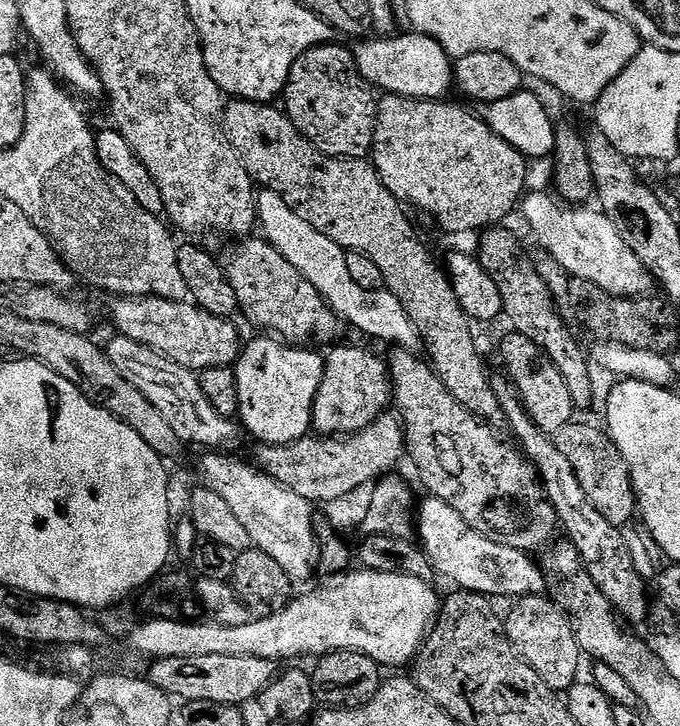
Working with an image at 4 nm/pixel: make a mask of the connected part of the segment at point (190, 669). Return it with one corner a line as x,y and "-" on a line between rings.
198,654
194,658
166,658
165,660
153,660
150,667
152,669
146,672
147,679
152,681
154,686
158,686
164,692
167,692
169,697
175,698
177,701
184,700
183,702
222,702
223,704
234,704
237,706
245,706
255,701
266,690
266,686
270,686
270,682
275,680
278,675
278,664
274,660
263,660
262,658
237,658
228,656
226,654

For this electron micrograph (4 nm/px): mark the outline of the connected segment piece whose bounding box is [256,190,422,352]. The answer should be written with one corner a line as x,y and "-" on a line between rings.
261,191
256,197
256,218
263,239
294,266
322,294
322,298
336,311
337,316
345,325
357,328
364,336
373,336
376,340
385,340
388,344
396,344
397,349
405,352
416,352
421,347
420,330
406,314
402,302
394,298
390,291
371,292
362,290
352,279
346,267
346,251
338,246
322,230
314,230
306,218
298,218
290,206
277,192

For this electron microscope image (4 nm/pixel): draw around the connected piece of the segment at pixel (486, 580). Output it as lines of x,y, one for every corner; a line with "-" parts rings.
429,495
428,500
419,501
418,514
418,537
424,553
432,561
432,567
437,573
440,572
448,580
456,583
457,589
466,592
477,592
479,596
495,598
495,596
542,596
545,595
544,580
546,573
539,563
536,564
531,555
517,548
502,546
486,534
474,530
446,502
438,497

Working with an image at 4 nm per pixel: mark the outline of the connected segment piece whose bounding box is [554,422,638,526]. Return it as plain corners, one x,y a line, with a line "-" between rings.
573,422
555,433
554,439
558,450
566,454
567,460
574,466
578,474
578,482
582,482
582,490
586,490
586,498
594,502
594,510
606,518
606,522
617,526
628,524
638,512
636,491
628,463
622,458
618,446
607,431
591,428
588,424

